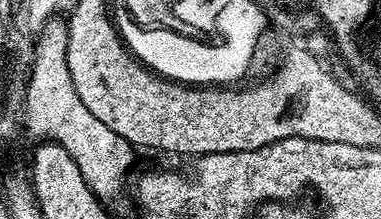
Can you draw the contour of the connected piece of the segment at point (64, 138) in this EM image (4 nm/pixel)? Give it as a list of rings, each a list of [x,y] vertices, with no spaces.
[[[49,19],[43,22],[40,38],[37,36],[34,41],[36,58],[32,60],[32,74],[28,80],[28,90],[24,100],[23,124],[26,126],[26,133],[32,137],[37,137],[40,143],[51,143],[66,147],[78,163],[78,171],[82,171],[82,179],[94,191],[94,195],[101,201],[111,202],[111,197],[116,197],[124,189],[124,180],[128,177],[128,172],[132,169],[132,153],[134,147],[122,135],[110,131],[106,123],[101,123],[99,119],[89,109],[84,106],[82,99],[74,91],[74,79],[70,79],[70,67],[68,66],[68,26],[63,20]]]

